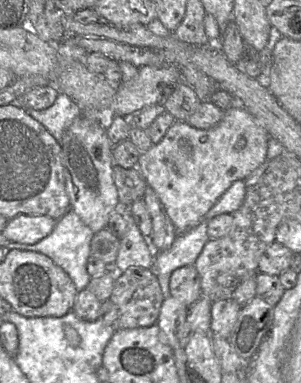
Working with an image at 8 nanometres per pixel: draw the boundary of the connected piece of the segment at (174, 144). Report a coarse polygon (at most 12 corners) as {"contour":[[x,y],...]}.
{"contour":[[243,106],[176,120],[137,168],[178,234],[267,160]]}

